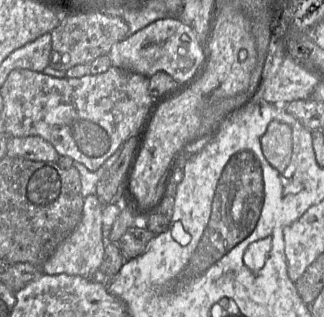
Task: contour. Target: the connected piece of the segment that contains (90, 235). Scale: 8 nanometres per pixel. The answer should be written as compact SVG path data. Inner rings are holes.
M95 194L84 199L82 218L73 232L59 245L42 267L48 275L68 274L93 277L104 259L105 242L102 230L102 213L104 204Z

